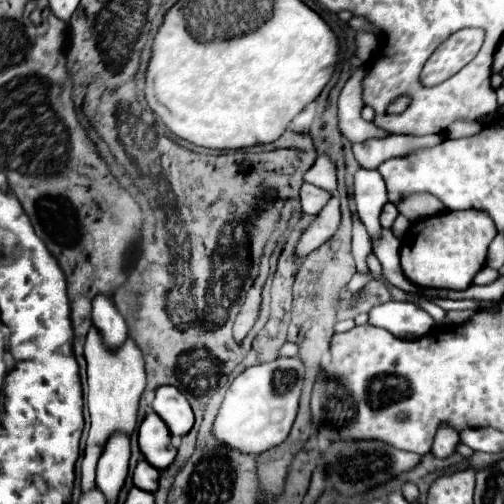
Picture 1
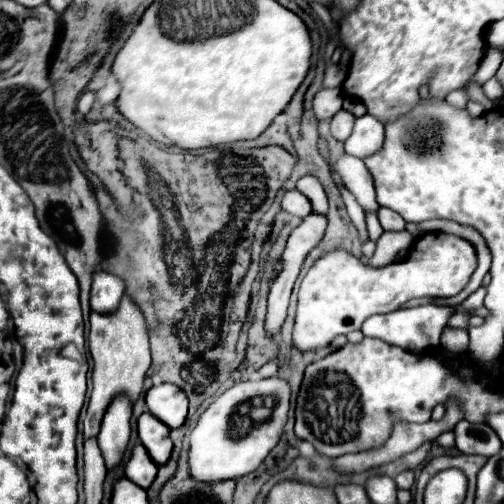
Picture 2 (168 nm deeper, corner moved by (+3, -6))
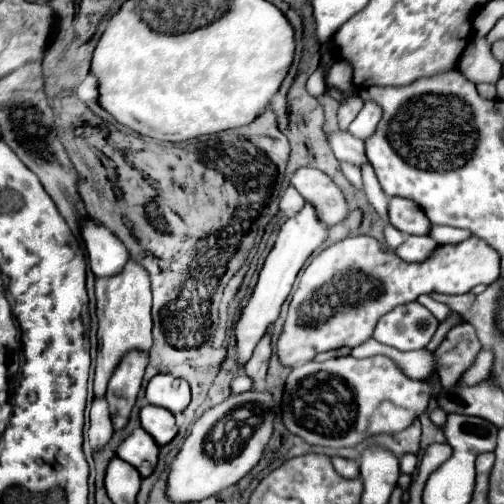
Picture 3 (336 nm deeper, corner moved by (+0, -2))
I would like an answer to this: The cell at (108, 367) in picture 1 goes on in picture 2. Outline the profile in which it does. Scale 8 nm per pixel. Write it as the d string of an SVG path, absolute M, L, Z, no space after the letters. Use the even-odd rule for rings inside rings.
M128 296L122 298L120 308L110 316L100 316L96 312L90 314L90 354L94 360L92 370L92 396L88 402L88 410L84 416L84 440L90 440L92 436L98 436L102 416L112 404L116 396L128 396L130 402L136 402L136 398L142 392L144 374L150 366L150 348L148 348L148 330L144 316L132 304Z

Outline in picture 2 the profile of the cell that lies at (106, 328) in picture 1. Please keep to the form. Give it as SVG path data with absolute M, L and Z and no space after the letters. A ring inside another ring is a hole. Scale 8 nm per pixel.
M104 270L94 274L92 294L90 294L92 312L100 312L100 314L116 312L122 296L124 296L124 282L118 276L108 274Z

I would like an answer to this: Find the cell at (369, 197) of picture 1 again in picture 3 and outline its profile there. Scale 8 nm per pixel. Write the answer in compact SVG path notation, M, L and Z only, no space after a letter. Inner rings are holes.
M335 130L329 134L329 144L337 156L337 160L347 160L351 164L363 166L367 162L365 142L357 136L351 136L349 130Z

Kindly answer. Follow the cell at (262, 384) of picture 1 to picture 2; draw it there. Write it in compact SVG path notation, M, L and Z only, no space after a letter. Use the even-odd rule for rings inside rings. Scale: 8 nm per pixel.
M278 376L246 380L228 388L208 406L192 430L188 460L190 474L202 482L220 482L228 478L238 480L254 472L280 442L288 420L288 406L290 384Z

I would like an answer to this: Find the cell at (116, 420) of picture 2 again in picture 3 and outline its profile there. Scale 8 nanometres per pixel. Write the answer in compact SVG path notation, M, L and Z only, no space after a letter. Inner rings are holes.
M131 350L123 356L123 360L119 362L119 366L115 368L109 386L107 386L107 400L109 400L109 410L111 410L111 420L115 430L123 428L129 420L129 412L135 404L137 392L141 388L141 380L143 380L143 372L147 366L149 358L139 352L139 350Z

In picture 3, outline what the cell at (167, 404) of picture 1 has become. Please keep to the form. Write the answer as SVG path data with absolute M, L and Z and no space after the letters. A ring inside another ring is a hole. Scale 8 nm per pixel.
M157 374L149 380L147 392L145 392L149 404L167 408L169 412L177 414L183 412L191 400L189 384L181 378L175 378L171 374Z

